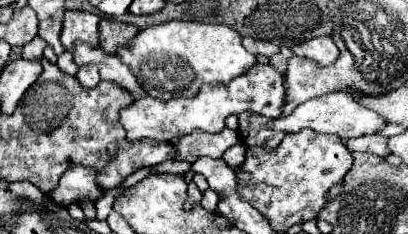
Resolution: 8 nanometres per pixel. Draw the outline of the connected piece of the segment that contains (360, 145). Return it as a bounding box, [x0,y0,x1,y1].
[347,134,389,156]

